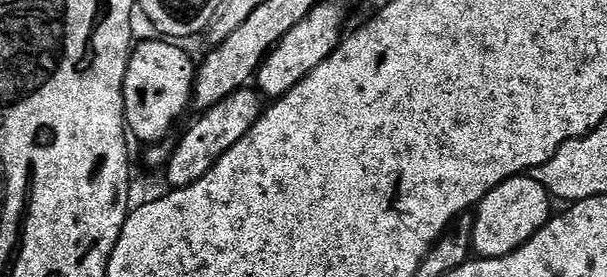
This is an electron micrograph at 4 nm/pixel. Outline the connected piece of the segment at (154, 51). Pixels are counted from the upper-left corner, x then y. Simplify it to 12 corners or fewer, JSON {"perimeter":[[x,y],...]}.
{"perimeter":[[162,38],[134,44],[123,118],[143,145],[168,138],[196,60]]}

